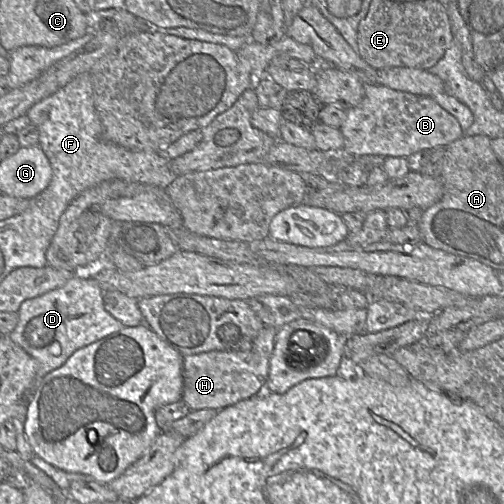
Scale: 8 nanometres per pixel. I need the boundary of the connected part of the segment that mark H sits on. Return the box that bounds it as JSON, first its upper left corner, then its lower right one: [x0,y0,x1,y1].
[182,326,278,411]

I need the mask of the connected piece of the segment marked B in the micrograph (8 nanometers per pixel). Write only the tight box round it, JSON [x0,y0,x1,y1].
[339,84,464,158]

